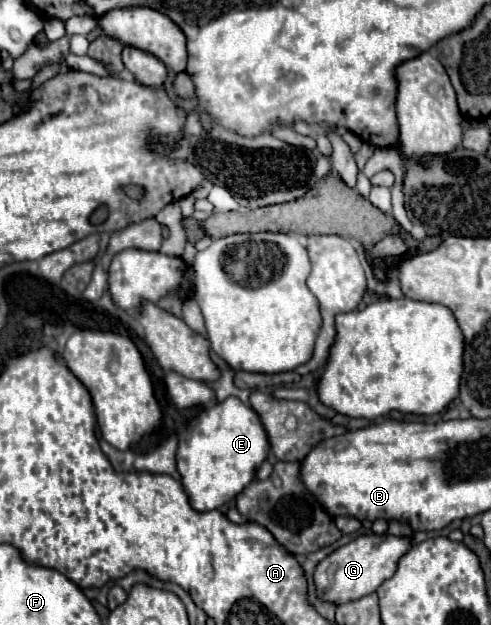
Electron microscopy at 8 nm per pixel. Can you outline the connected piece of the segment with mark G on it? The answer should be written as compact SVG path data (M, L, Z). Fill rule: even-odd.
M368 534L352 540L350 544L334 550L328 558L318 562L314 570L316 596L324 602L332 602L338 606L338 602L352 602L354 598L376 592L376 588L396 572L398 560L402 554L408 552L408 548L410 538L398 538L390 534Z

